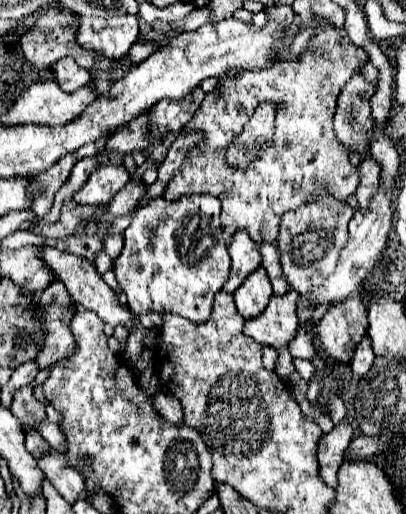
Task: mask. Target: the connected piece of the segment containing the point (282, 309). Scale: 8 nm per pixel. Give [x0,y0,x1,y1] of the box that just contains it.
[242,290,298,380]

